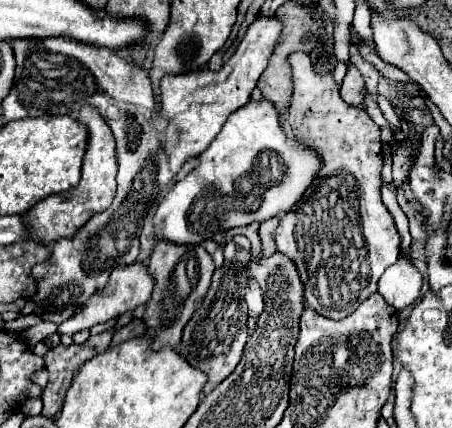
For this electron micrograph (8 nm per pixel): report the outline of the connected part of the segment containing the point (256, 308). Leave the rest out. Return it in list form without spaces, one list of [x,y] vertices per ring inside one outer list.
[[[250,289],[245,295],[245,301],[249,308],[249,314],[253,317],[258,317],[265,308],[263,293],[261,289]]]

